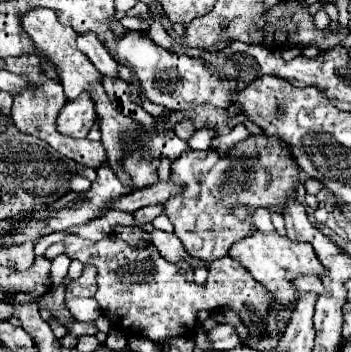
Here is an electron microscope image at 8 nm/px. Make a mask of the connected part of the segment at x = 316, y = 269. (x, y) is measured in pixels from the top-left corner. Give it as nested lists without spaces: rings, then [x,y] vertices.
[[[255,230],[249,236],[245,236],[243,240],[237,240],[231,246],[229,256],[233,260],[237,260],[257,282],[267,286],[273,292],[273,296],[283,304],[295,302],[299,298],[297,290],[291,286],[291,278],[295,278],[299,274],[323,274],[323,266],[319,264],[311,244],[295,242],[289,236],[281,236],[279,232],[263,234],[261,230]]]

